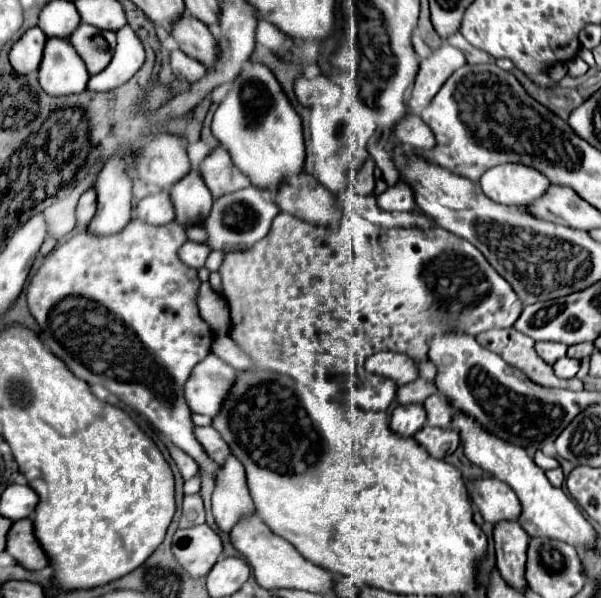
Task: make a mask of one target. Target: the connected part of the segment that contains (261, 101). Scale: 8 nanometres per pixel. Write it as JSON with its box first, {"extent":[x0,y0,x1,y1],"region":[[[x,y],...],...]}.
{"extent":[211,63,305,191],"region":[[[247,63],[243,67],[227,99],[217,107],[211,131],[233,155],[233,163],[249,175],[251,183],[265,191],[271,191],[285,177],[303,171],[305,145],[301,119],[271,69],[261,63]]]}

